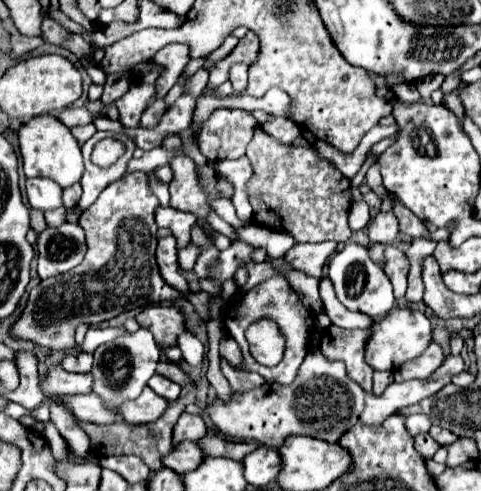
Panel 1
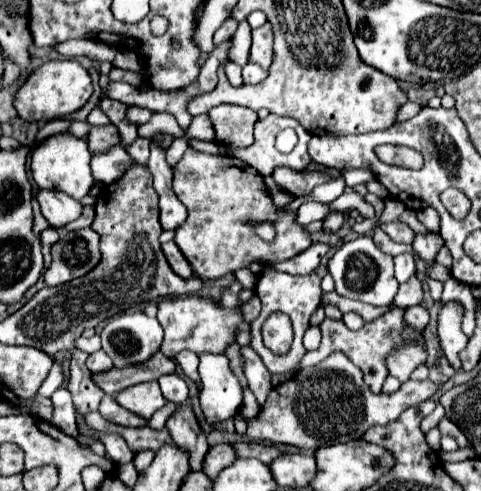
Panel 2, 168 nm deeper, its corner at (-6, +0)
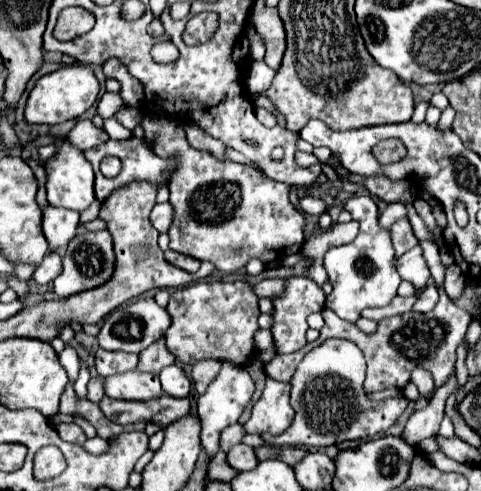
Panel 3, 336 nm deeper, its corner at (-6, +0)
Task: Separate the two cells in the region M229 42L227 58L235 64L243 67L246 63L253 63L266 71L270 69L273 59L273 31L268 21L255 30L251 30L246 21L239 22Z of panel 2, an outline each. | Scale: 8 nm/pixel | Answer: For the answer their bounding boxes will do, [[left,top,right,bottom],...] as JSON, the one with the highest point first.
[[227,21,251,67],[248,21,273,70]]

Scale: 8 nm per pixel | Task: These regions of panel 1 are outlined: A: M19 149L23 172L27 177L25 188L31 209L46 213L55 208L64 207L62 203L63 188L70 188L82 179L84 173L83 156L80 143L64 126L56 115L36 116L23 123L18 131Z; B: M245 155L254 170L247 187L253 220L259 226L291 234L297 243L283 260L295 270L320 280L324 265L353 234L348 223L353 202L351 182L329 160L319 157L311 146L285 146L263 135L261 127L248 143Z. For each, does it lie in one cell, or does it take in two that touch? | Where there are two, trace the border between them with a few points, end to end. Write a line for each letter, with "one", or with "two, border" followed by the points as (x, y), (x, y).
A: two, border (27, 178), (36, 176), (49, 178), (62, 189)
B: two, border (297, 243), (332, 240), (339, 246)

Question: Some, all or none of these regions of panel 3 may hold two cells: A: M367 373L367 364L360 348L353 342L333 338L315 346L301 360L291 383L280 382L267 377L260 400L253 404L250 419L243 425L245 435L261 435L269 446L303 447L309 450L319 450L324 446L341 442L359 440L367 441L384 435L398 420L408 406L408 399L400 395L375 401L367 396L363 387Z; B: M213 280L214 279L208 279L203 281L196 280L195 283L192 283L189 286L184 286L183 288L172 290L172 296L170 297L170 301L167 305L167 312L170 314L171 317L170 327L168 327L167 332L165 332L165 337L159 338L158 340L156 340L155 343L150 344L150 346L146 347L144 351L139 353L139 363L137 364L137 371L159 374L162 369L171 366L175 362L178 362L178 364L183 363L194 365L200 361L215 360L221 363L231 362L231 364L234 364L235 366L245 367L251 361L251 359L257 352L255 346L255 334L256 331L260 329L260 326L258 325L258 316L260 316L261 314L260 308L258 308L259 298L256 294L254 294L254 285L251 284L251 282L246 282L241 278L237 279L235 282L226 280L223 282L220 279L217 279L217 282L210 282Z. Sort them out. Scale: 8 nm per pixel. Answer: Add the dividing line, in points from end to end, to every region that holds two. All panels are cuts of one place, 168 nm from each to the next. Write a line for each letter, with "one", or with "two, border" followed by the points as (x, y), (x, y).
A: two, border (291, 383), (289, 404), (294, 411), (291, 424), (275, 435), (267, 432), (261, 435)
B: two, border (165, 337), (166, 348), (177, 361)

